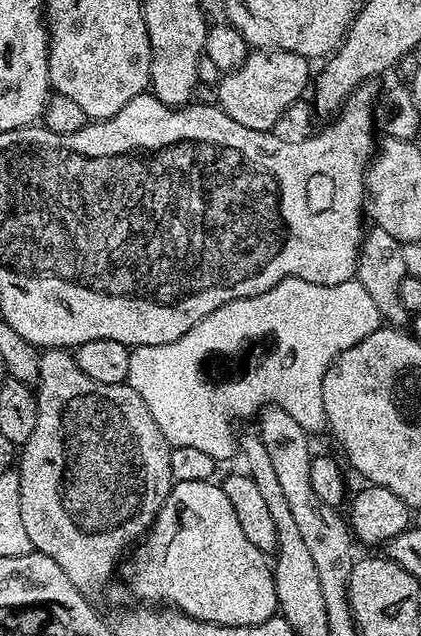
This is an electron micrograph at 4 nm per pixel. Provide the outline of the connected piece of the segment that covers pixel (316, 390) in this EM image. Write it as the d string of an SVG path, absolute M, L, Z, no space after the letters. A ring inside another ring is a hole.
M355 277L339 285L315 285L302 279L284 279L271 289L246 299L232 299L227 305L219 305L215 313L207 313L203 321L191 325L179 341L167 341L165 345L143 345L129 352L131 369L127 380L131 389L143 397L143 405L151 409L155 425L163 437L173 447L187 445L190 449L200 449L218 461L229 459L239 447L239 439L233 436L233 419L249 419L260 412L262 407L276 405L287 409L299 425L310 433L325 431L325 410L323 409L323 377L327 369L344 351L351 349L363 337L381 330L383 320L371 293ZM270 335L274 347L261 359L258 367L253 367L242 379L225 379L222 383L212 383L205 376L205 362L212 355L233 355L244 349L256 339L265 339Z

